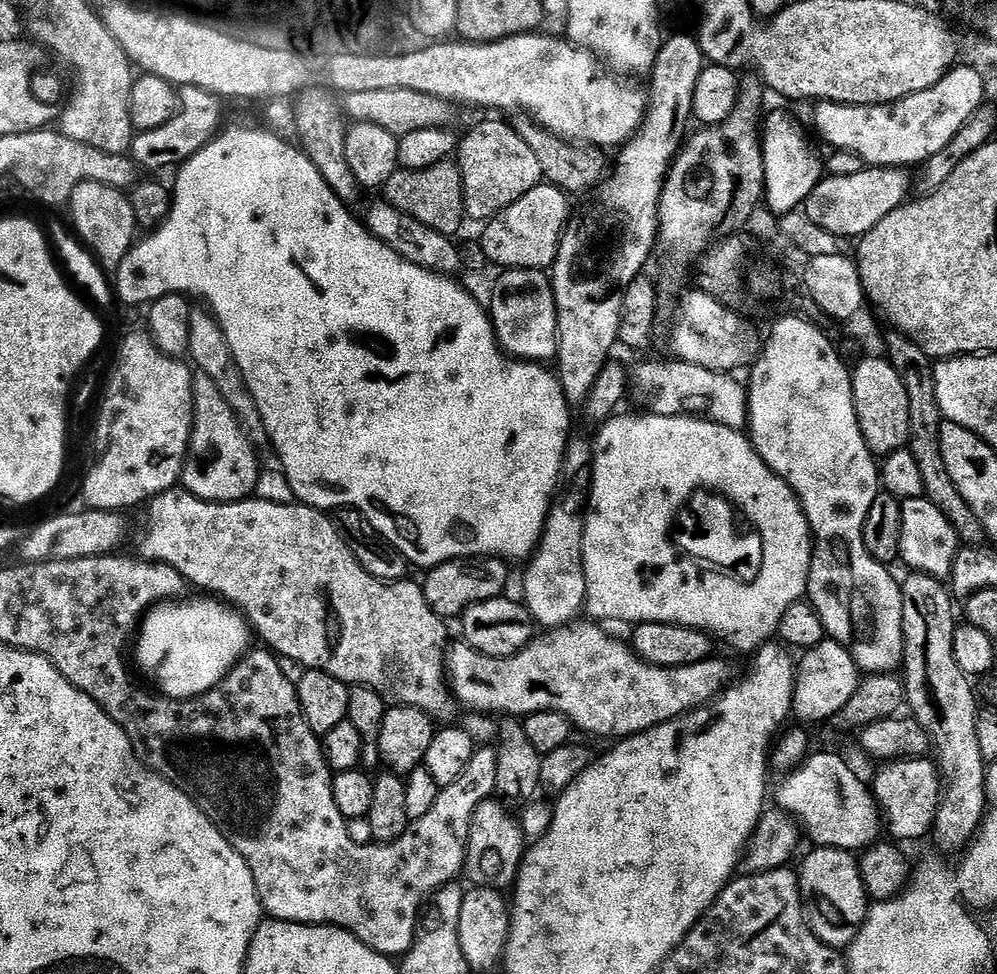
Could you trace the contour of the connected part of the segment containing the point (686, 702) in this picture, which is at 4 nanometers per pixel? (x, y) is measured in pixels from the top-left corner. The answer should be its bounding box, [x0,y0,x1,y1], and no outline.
[446,622,732,738]

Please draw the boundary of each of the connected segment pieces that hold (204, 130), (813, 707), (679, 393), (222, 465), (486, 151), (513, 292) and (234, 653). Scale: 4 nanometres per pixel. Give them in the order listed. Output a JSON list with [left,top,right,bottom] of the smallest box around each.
[[131,86,224,172],[792,638,862,725],[634,358,748,430],[182,371,262,504],[458,120,542,222],[490,268,560,361],[135,598,254,700]]

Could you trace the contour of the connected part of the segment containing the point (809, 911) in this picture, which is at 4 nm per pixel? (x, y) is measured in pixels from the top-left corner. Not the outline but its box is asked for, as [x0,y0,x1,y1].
[798,846,870,949]

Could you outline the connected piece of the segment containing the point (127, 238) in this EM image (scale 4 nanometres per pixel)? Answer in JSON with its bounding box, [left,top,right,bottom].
[70,182,138,269]

